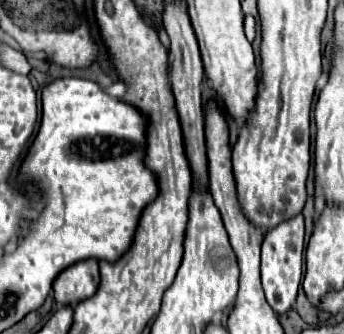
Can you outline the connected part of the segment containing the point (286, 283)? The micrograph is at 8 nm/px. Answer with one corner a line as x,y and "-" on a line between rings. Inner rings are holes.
303,213
291,217
291,221
279,223
275,229
267,231
263,237
261,247
261,283
265,289
267,303
273,307
275,313
287,313
297,297
297,289
301,283
301,253
303,253
303,235
305,223

